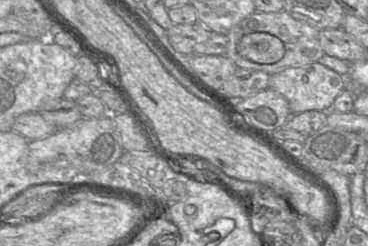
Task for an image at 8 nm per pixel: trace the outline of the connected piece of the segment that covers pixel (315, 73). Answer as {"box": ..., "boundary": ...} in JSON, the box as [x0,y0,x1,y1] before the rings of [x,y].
{"box":[268,62,344,115],"boundary":[[[313,62],[269,74],[268,86],[268,89],[278,92],[288,101],[291,115],[305,111],[328,111],[344,90],[344,77],[319,62]]]}

